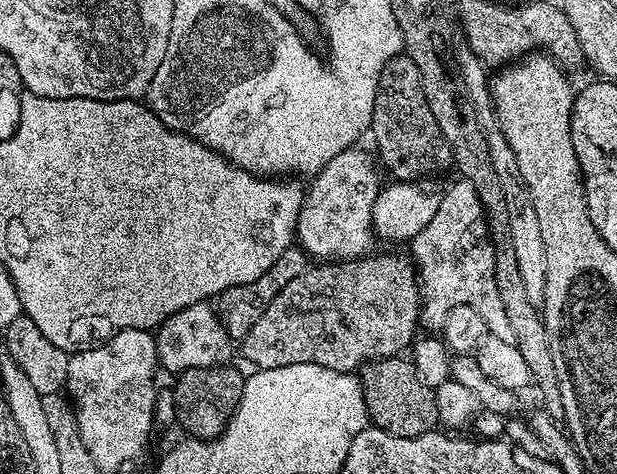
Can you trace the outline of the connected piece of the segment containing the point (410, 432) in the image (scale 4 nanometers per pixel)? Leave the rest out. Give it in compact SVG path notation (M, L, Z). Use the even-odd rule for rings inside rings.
M406 357L374 359L360 368L362 392L369 422L392 437L420 437L439 426L434 388L420 381L413 362Z

